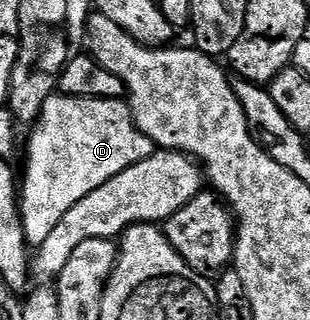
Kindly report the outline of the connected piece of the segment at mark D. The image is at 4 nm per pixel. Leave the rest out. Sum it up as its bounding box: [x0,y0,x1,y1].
[20,97,156,247]

